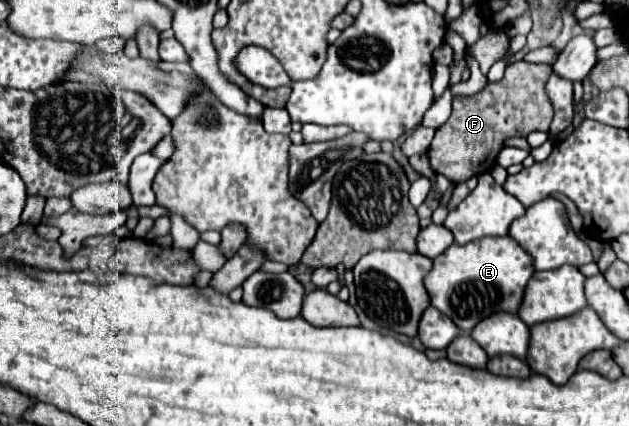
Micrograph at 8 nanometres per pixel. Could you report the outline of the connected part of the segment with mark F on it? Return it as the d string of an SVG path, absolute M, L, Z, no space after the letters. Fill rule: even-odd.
M517 61L505 69L505 77L499 83L489 83L471 97L453 99L451 119L437 129L429 147L433 171L445 175L453 183L461 183L489 171L505 139L515 135L527 137L531 131L549 131L553 119L553 105L545 93L549 73L553 71L547 63Z

